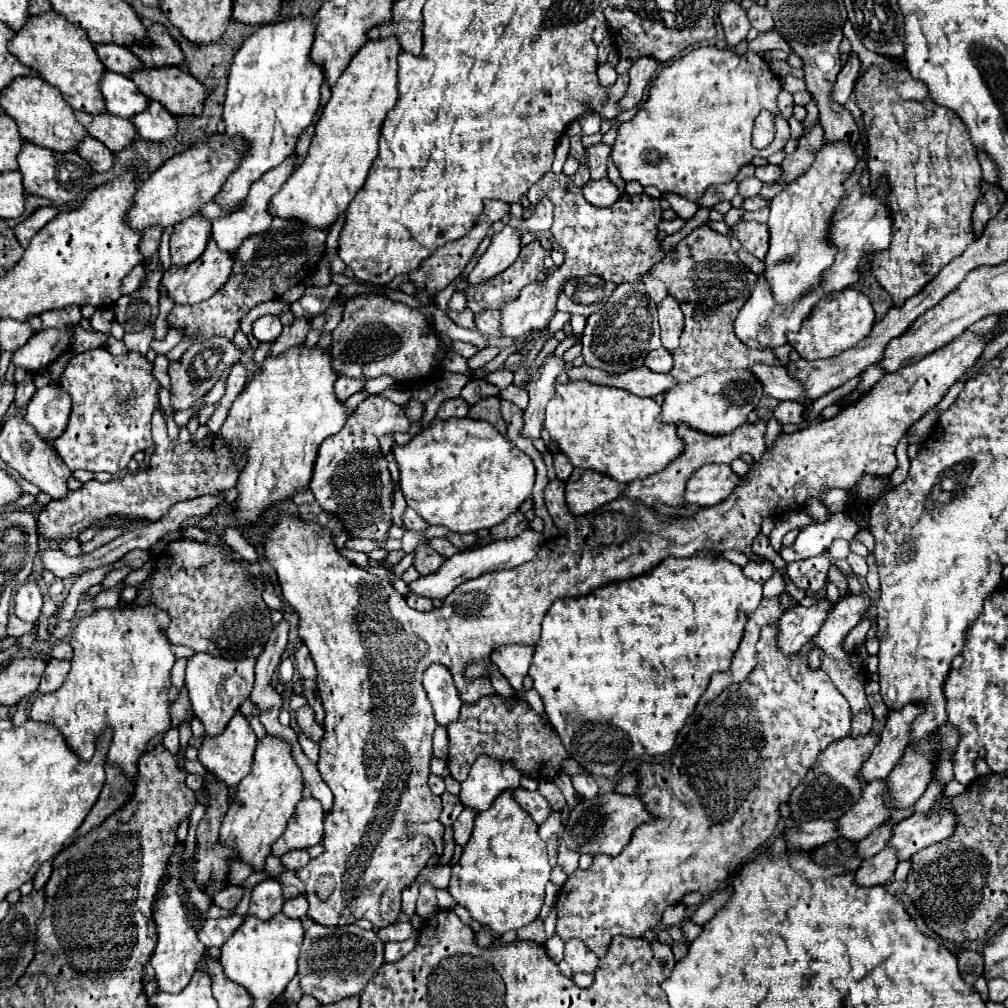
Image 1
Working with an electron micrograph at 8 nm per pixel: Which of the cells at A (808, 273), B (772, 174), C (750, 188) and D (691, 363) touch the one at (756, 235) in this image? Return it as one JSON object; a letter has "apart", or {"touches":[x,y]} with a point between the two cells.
{"A":{"touches":[768,241]},"B":"apart","C":"apart","D":{"touches":[712,227]}}

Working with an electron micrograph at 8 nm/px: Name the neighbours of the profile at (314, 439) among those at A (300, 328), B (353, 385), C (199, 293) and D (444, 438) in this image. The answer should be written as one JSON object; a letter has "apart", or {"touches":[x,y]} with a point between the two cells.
{"A":{"touches":[286,350]},"B":{"touches":[335,391]},"C":"apart","D":"apart"}

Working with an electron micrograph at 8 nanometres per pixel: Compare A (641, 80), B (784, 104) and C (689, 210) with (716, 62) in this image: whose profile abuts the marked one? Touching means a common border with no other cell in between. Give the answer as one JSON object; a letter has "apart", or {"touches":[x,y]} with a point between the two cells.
{"A":{"touches":[655,75]},"B":{"touches":[779,108]},"C":{"touches":[679,195]}}

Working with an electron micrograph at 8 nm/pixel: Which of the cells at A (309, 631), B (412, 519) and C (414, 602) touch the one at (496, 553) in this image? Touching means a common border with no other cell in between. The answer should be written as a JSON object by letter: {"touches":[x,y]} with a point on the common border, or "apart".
{"A":{"touches":[490,571]},"B":"apart","C":{"touches":[421,595]}}

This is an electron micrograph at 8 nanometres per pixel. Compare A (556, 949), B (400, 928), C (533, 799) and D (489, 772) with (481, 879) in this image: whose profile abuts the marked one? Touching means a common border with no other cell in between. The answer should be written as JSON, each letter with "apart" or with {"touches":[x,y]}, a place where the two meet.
{"A":"apart","B":"apart","C":{"touches":[524,809]},"D":{"touches":[494,799]}}

